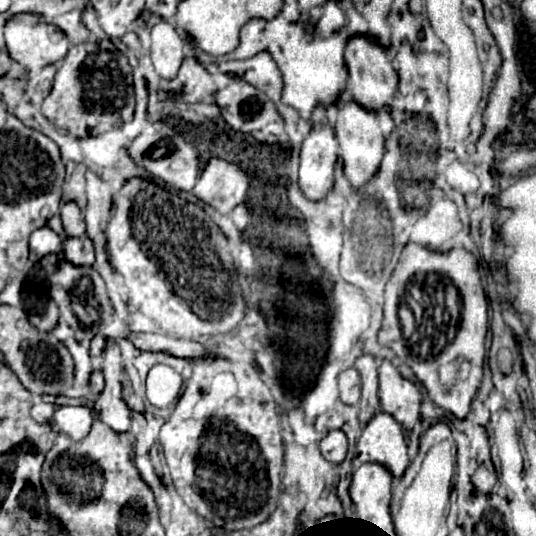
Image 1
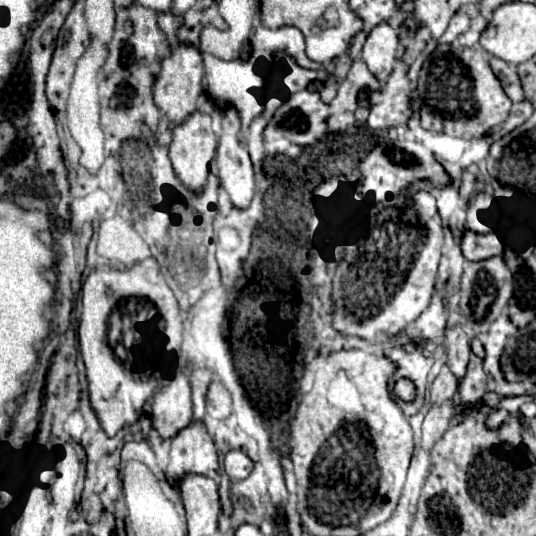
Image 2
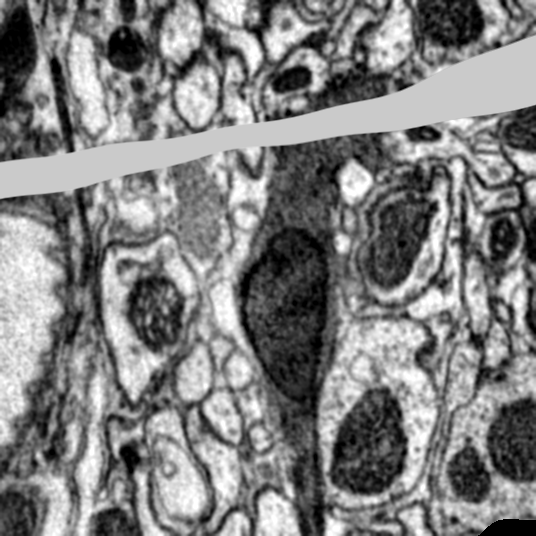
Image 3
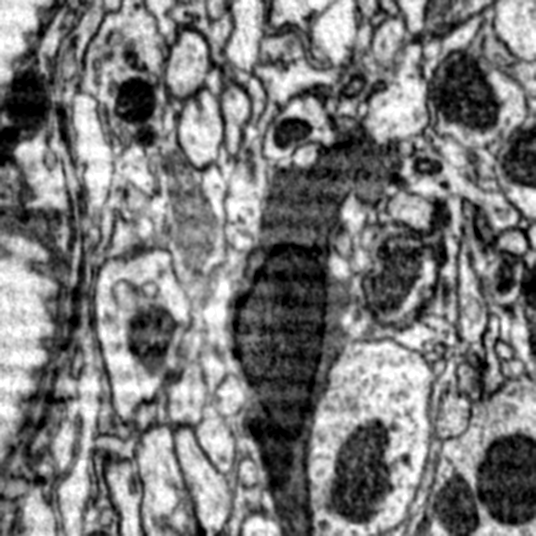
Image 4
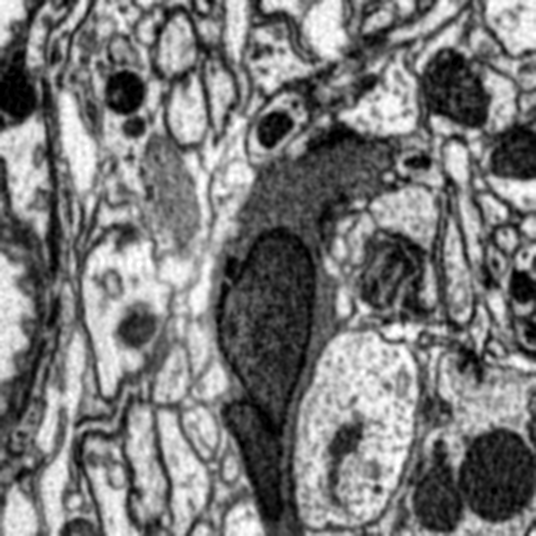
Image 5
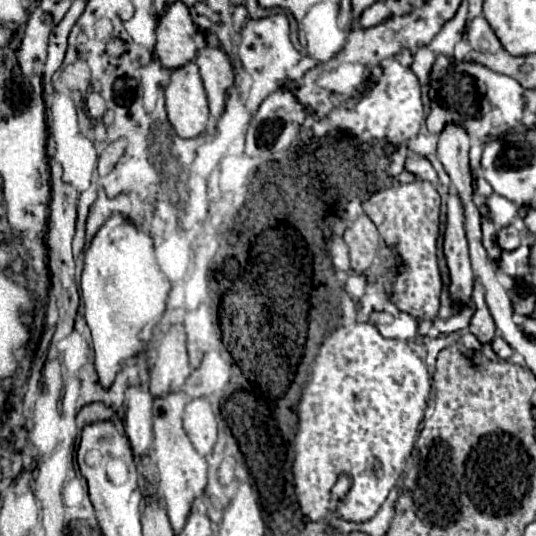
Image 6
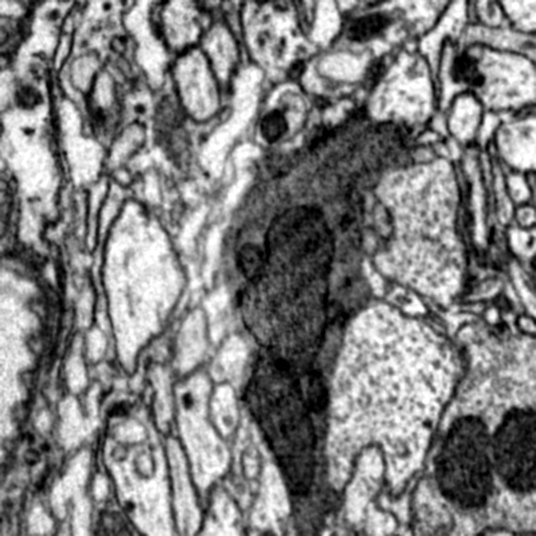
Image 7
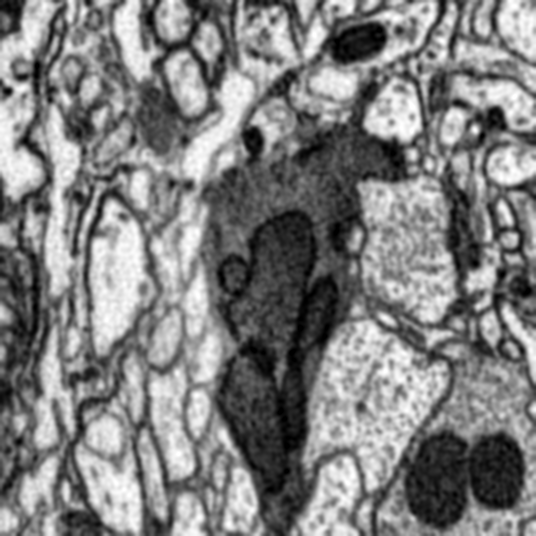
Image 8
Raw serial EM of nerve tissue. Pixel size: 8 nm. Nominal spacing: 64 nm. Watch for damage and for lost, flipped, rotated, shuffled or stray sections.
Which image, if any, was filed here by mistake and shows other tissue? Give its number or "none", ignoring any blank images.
none

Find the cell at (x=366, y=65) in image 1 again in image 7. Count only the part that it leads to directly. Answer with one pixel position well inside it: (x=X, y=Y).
(x=181, y=15)

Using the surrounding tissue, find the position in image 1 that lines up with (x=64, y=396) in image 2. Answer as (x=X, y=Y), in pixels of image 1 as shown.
(x=505, y=367)

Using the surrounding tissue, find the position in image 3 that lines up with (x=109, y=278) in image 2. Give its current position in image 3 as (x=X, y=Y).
(x=126, y=261)

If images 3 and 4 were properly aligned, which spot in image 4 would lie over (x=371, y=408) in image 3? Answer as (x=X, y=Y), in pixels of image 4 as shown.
(x=362, y=440)

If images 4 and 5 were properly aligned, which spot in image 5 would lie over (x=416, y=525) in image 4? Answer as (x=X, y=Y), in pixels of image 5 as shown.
(x=399, y=521)

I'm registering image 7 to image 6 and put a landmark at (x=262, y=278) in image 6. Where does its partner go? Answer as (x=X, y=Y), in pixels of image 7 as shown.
(x=281, y=266)

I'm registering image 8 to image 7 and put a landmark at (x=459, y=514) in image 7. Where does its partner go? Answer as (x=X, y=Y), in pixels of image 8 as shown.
(x=429, y=534)

